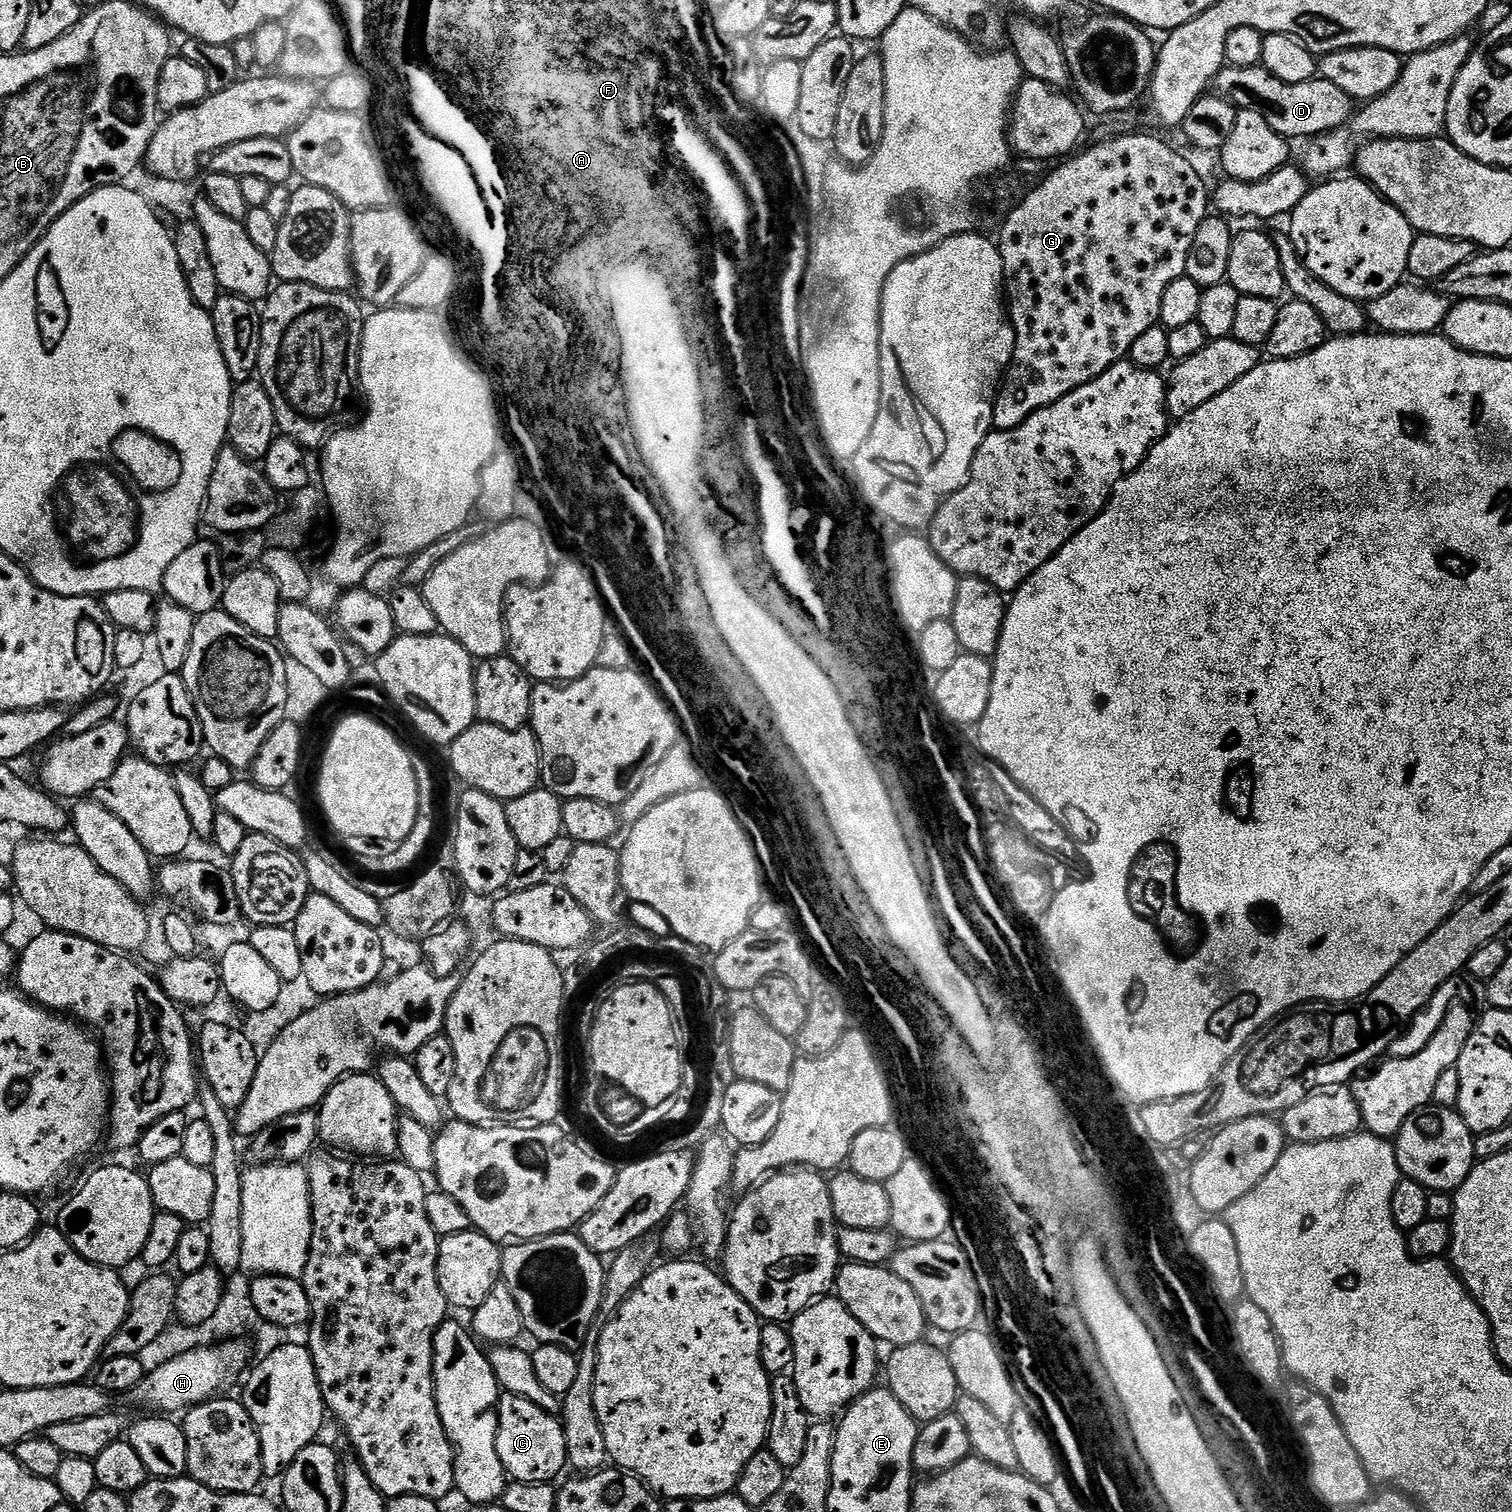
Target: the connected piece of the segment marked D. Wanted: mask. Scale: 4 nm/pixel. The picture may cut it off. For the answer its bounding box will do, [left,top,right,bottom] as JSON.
[1214,66,1354,138]

